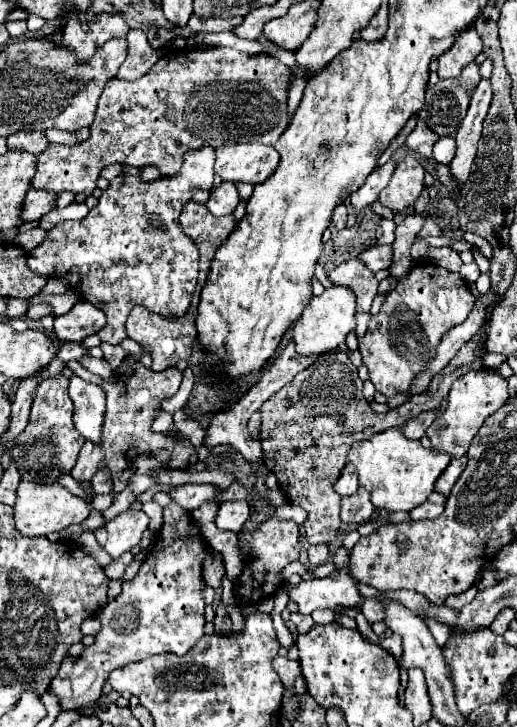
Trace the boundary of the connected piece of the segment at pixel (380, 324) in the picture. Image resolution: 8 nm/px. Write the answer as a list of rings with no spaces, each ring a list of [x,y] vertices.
[[[434,264],[414,266],[410,274],[388,292],[382,310],[370,320],[370,328],[360,340],[360,352],[370,370],[372,384],[388,396],[390,408],[398,408],[410,400],[412,380],[436,358],[436,346],[442,336],[468,318],[474,302],[476,298],[458,272]]]

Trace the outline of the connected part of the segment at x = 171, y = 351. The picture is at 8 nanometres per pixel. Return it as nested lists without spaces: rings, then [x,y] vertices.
[[[144,306],[132,308],[132,314],[128,316],[128,322],[126,322],[128,336],[132,340],[136,340],[138,344],[152,348],[152,370],[154,372],[164,372],[166,368],[176,366],[180,360],[190,358],[192,346],[194,346],[194,340],[198,334],[194,320],[190,316],[192,316],[192,308],[184,318],[180,318],[180,322],[164,322],[164,318],[158,318],[158,314],[144,310]]]

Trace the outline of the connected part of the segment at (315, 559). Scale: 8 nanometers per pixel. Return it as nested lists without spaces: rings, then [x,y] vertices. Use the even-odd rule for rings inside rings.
[[[316,544],[316,546],[310,546],[308,548],[308,562],[310,566],[320,566],[328,560],[328,546],[326,544]]]

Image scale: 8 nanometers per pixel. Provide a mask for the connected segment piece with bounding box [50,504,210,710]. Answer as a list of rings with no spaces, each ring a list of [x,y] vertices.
[[[182,506],[164,508],[164,524],[156,534],[156,542],[142,562],[138,574],[122,584],[122,594],[100,608],[98,618],[102,630],[82,656],[66,658],[60,674],[52,680],[50,692],[60,698],[62,710],[76,710],[102,696],[102,688],[112,670],[130,662],[140,662],[154,654],[172,652],[184,656],[204,636],[204,596],[202,578],[204,562],[210,546],[200,534],[188,510]]]

